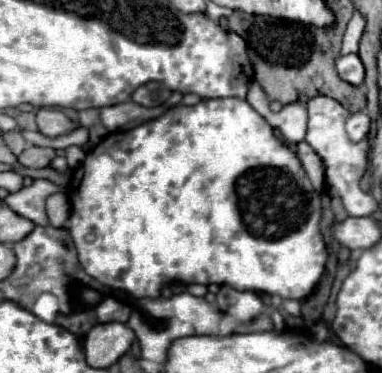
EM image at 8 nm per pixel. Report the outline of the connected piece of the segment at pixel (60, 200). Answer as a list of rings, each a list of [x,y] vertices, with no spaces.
[[[53,193],[47,197],[47,213],[53,215],[53,219],[49,219],[51,227],[63,227],[69,213],[71,213],[71,203],[67,193]]]

